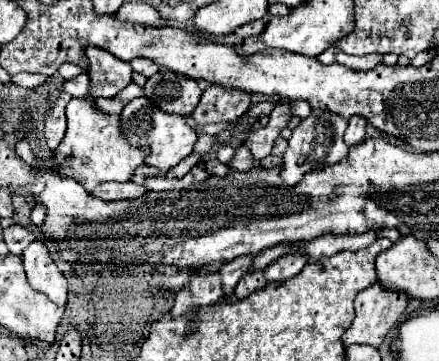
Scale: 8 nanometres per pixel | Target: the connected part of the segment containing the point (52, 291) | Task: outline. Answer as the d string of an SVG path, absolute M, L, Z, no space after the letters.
M32 241L22 253L22 261L30 287L44 293L52 303L64 307L68 295L68 281L52 261L46 245L40 241Z

